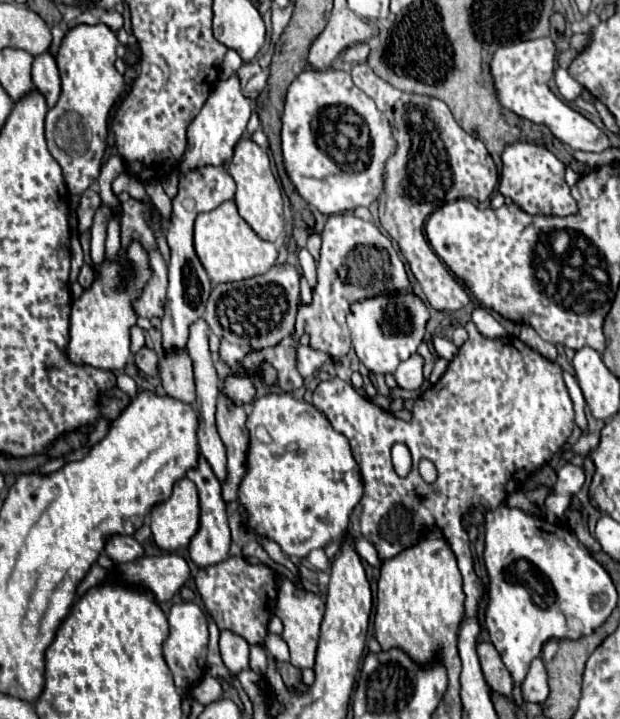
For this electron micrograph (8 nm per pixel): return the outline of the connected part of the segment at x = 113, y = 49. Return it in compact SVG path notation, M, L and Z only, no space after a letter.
M79 23L65 33L59 53L55 55L63 89L57 105L47 113L45 137L51 155L63 169L63 177L71 195L83 193L99 177L107 139L107 117L119 93L123 91L123 75L119 75L113 65L117 59L117 47L119 39L105 23Z

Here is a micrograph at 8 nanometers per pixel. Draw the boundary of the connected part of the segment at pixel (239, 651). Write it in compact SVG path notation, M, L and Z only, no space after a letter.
M223 629L219 647L221 647L223 663L227 665L227 669L231 673L237 675L243 669L249 669L249 643L241 635L237 635L229 629Z

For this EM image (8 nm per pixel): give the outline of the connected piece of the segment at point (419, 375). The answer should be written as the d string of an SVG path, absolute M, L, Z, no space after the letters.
M413 353L407 361L403 361L395 371L395 379L397 379L399 387L403 387L403 389L419 389L421 383L425 381L423 365L425 365L425 359L419 353Z

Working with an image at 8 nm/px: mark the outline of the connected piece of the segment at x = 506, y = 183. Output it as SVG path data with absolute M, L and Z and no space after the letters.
M513 143L507 145L503 155L503 169L499 181L499 193L503 197L511 197L515 205L519 205L529 215L555 215L567 217L577 215L577 201L571 195L569 185L565 183L565 165L545 147L533 143Z

